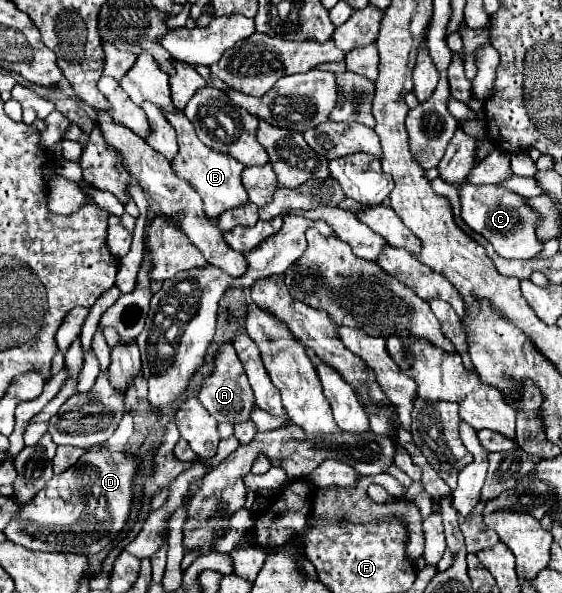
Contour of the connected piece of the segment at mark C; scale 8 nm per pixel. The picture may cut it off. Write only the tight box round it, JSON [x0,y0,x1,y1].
[460,185,544,259]

